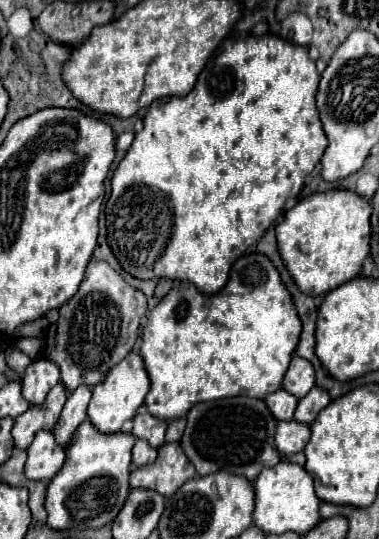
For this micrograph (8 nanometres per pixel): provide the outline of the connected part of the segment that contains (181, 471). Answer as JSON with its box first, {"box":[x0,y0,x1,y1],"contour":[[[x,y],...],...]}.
{"box":[130,443,196,497],"contour":[[[164,443],[158,449],[158,459],[152,465],[138,467],[130,473],[132,489],[158,491],[164,497],[170,497],[196,475],[194,465],[190,465],[180,443]]]}

